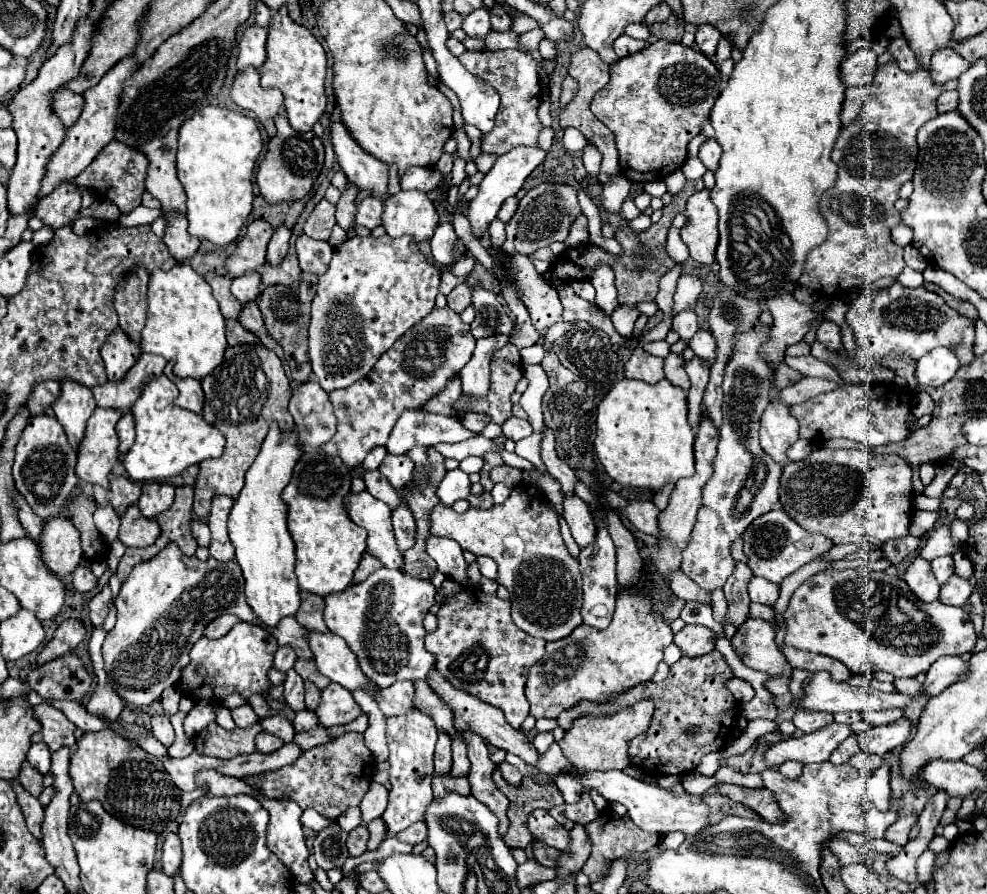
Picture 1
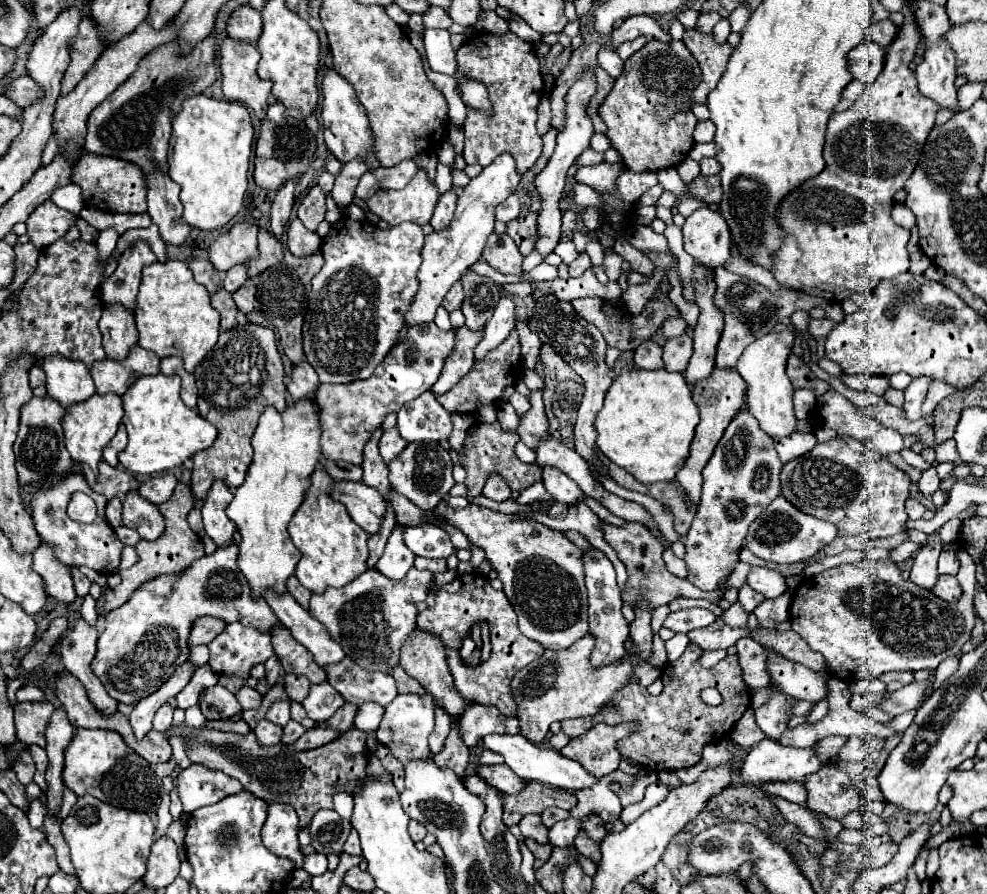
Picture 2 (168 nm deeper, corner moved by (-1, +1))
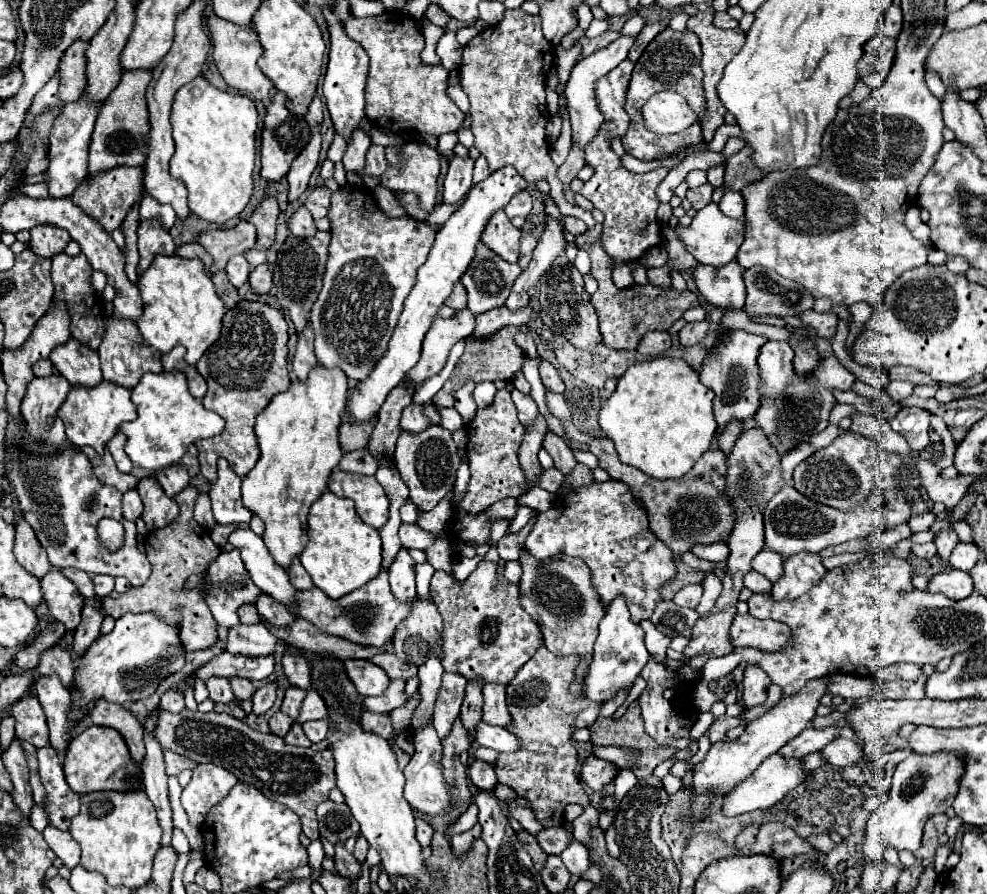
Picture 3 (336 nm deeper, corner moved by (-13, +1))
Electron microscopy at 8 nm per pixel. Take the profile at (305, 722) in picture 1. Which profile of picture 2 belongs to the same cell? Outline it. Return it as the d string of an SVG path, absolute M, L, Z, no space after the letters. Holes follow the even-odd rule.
M290 720L290 722L284 726L282 742L284 742L284 744L292 744L292 742L296 742L304 732L306 732L306 728L304 728L302 724L298 724L296 720Z

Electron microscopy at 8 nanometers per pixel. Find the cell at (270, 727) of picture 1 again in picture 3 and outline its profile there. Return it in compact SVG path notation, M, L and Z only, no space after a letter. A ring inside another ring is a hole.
M290 686L286 690L286 696L284 696L284 702L282 702L282 708L280 710L294 720L298 716L298 708L300 708L304 696L306 696L306 690L302 690L298 686Z

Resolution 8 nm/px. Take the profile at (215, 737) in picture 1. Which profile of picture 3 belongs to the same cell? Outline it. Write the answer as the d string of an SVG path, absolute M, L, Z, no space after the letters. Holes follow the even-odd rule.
M232 700L232 702L228 702L228 704L216 704L214 706L214 710L216 712L228 712L228 714L232 714L234 718L238 718L238 720L244 720L244 716L246 716L246 712L240 708L242 704L240 704L240 700Z

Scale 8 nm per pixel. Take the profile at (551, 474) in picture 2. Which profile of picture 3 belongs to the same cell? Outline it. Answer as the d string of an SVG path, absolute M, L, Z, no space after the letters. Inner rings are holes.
M548 430L546 438L544 438L544 450L554 458L556 468L562 474L572 474L572 470L576 466L576 460L574 460L574 454L572 454L570 446L564 442L562 436Z

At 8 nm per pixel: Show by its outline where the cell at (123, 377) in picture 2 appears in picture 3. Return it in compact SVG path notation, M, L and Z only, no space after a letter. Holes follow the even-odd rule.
M106 318L106 332L102 336L102 344L98 348L98 354L100 354L104 378L110 382L116 382L120 386L126 386L126 388L134 388L138 384L140 376L144 376L146 372L156 372L156 374L162 372L160 352L156 350L156 358L154 358L154 348L140 344L138 328L132 320Z

